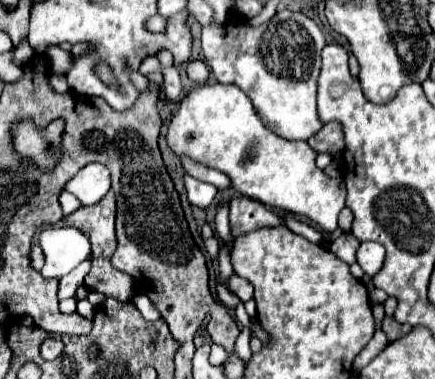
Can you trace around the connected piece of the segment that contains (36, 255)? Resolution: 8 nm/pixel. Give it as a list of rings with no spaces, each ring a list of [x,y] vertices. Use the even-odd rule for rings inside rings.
[[[36,234],[32,239],[31,244],[30,261],[32,261],[32,267],[34,267],[34,269],[40,269],[45,262],[38,240],[38,234]]]

